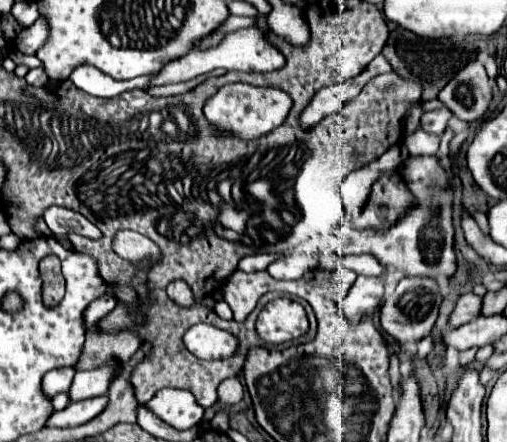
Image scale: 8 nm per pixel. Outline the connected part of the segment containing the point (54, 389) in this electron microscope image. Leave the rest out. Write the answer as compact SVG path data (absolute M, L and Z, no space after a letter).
M59 367L59 369L53 369L49 371L45 377L43 377L43 391L53 397L55 393L61 393L61 391L67 391L71 381L73 381L73 375L75 375L75 369L69 367Z

